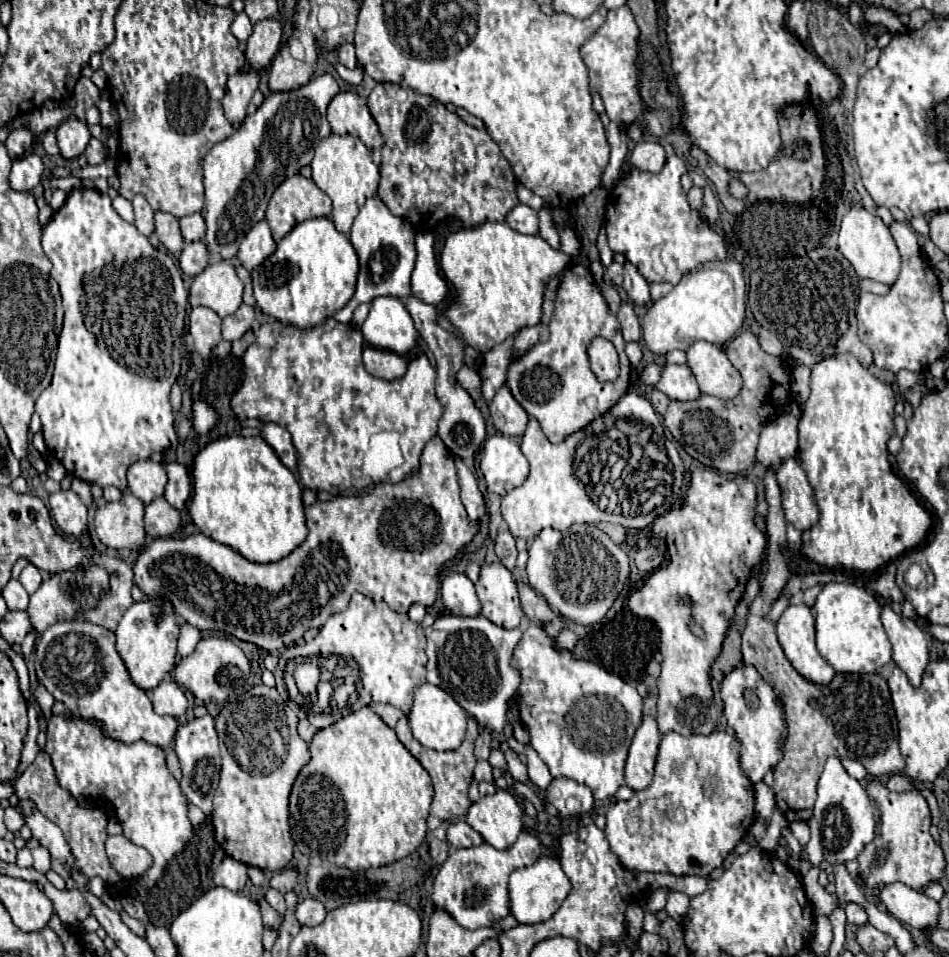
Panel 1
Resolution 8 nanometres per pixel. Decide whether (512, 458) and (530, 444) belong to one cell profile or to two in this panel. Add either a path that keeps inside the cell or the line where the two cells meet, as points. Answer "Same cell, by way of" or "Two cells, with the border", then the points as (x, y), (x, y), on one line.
Two cells, with the border (502, 497), (505, 497), (511, 490), (521, 486), (530, 472), (529, 461), (521, 452), (520, 441)

